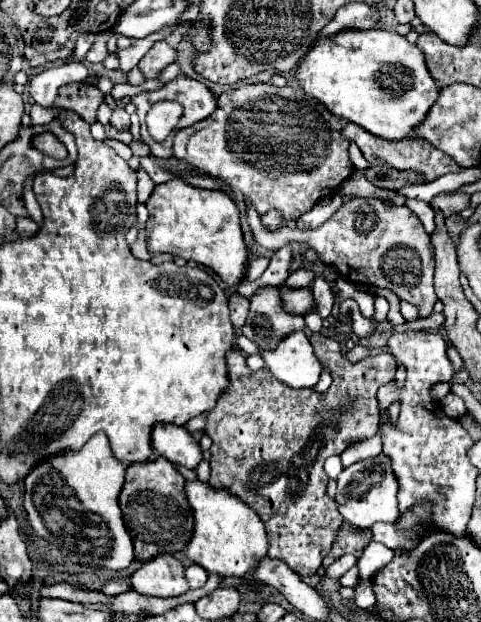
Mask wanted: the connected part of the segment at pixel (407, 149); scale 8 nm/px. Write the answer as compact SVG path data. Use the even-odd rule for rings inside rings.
M348 123L348 125L342 129L342 135L344 135L346 139L354 141L354 143L360 147L364 159L366 159L368 163L372 163L372 165L376 165L376 163L388 163L388 165L392 165L392 167L396 167L396 169L414 169L414 171L426 175L426 181L434 181L436 177L440 177L440 175L444 175L444 173L460 171L460 165L452 163L452 159L448 159L448 155L444 155L440 149L432 147L430 143L426 143L426 139L420 139L420 137L406 137L406 139L400 139L400 141L388 141L388 139L380 139L380 137L376 137L376 135L368 133L368 131L364 131L362 127L358 127L358 125L354 125L354 123Z

